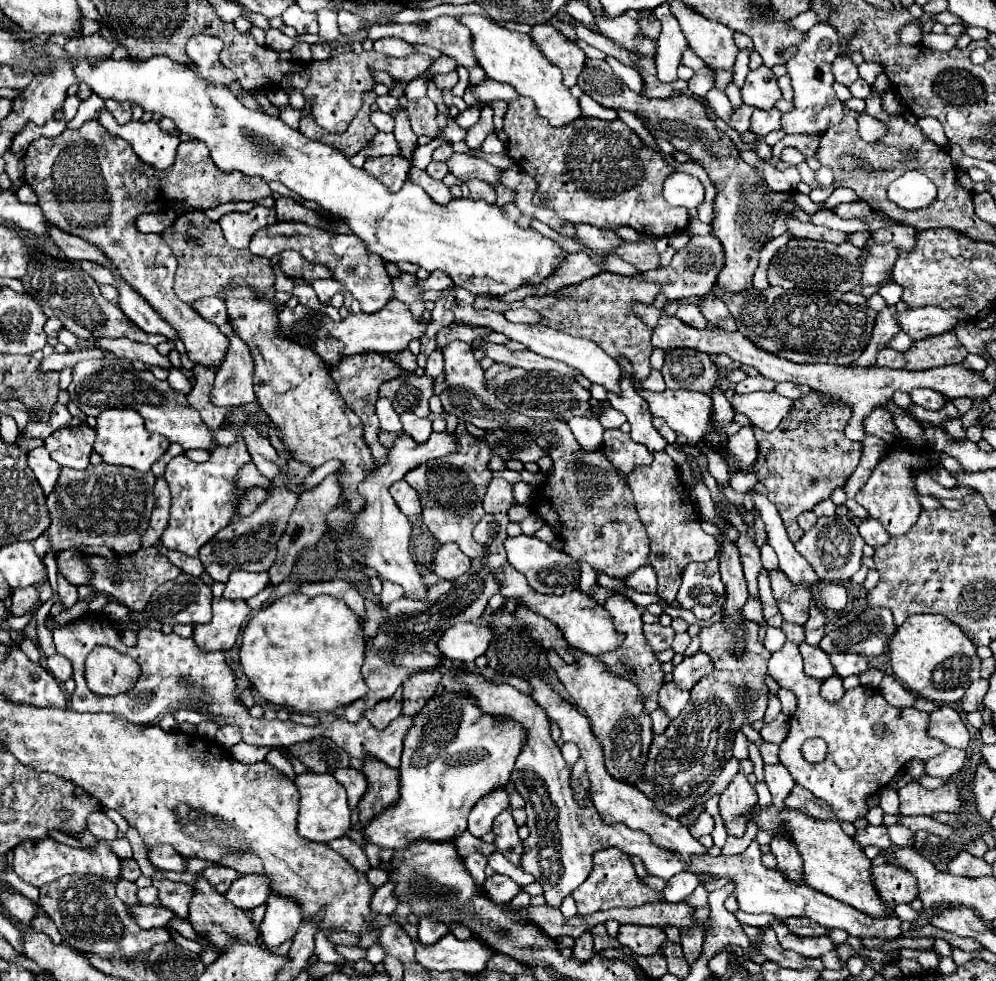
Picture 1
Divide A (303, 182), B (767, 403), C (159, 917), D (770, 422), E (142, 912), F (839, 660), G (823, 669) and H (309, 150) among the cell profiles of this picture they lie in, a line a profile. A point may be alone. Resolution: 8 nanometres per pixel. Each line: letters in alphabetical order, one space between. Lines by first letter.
A H
B D
C E
F
G

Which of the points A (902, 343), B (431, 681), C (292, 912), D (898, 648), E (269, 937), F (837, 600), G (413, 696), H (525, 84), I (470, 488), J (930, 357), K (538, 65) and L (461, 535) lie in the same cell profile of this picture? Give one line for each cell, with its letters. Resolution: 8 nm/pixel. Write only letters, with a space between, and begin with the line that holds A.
A
B G
C E
D
F
H K
I L
J

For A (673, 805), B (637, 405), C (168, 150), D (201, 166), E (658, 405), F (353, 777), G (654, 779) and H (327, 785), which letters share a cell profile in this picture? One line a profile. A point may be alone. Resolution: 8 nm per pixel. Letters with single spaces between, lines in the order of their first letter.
A G
B
C
D
E
F
H

